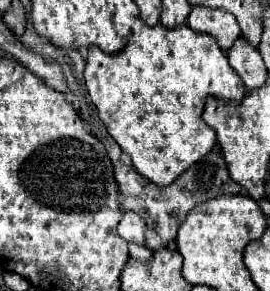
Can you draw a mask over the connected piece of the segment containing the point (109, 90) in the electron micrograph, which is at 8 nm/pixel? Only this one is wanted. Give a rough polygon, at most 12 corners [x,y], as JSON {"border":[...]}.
{"border":[[133,25],[89,47],[109,135],[159,187],[215,147],[247,93],[213,37]]}

